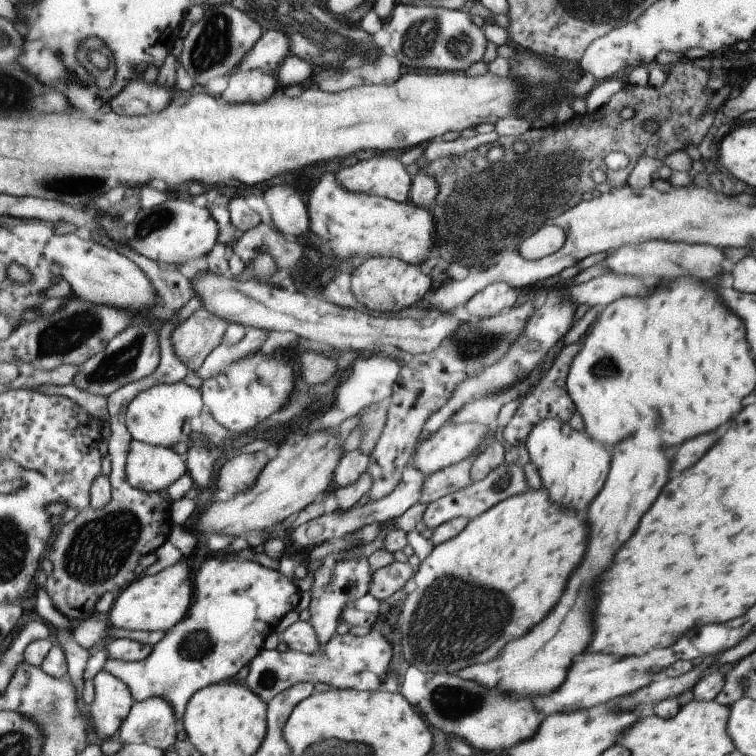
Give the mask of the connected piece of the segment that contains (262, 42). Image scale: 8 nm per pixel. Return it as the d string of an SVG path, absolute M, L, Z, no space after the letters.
M266 30L262 38L248 50L239 68L241 70L262 70L272 75L288 54L290 54L288 34L280 30Z

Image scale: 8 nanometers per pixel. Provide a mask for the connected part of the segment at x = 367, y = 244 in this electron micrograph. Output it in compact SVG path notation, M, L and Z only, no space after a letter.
M324 172L322 178L316 184L316 187L313 190L309 190L306 193L306 202L308 208L308 216L310 218L310 230L322 240L322 242L326 242L326 244L330 244L330 250L332 250L332 254L334 254L334 260L336 262L349 261L350 258L397 258L398 260L402 260L409 265L420 265L422 262L428 260L428 254L434 248L434 216L431 209L424 210L424 208L418 208L416 204L413 204L411 201L406 202L396 202L395 200L389 199L388 197L381 197L376 195L369 194L356 194L356 192L348 192L346 188L342 188L336 184L335 174L334 172Z

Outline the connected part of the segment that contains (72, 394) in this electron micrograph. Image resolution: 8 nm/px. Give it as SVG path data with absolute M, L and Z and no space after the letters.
M68 384L64 386L41 386L38 387L38 392L45 393L47 395L58 395L69 397L74 400L78 405L86 409L90 415L97 417L98 419L109 422L109 412L108 412L108 401L107 397L91 394L86 391L78 389L73 384Z

